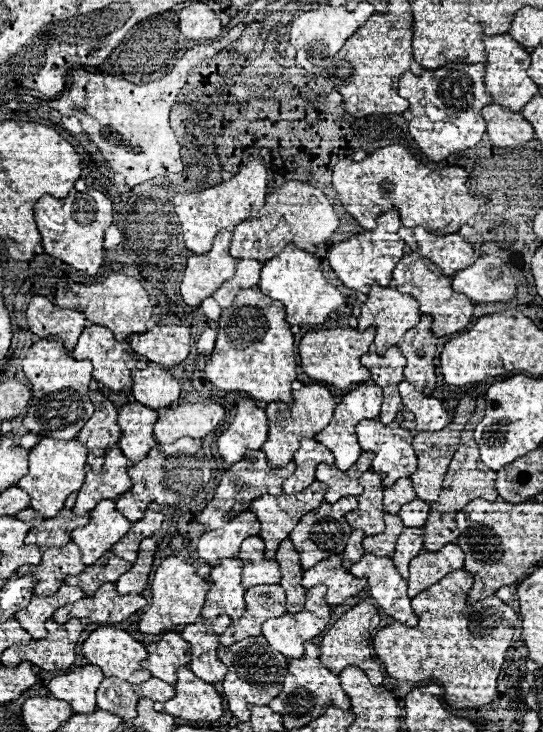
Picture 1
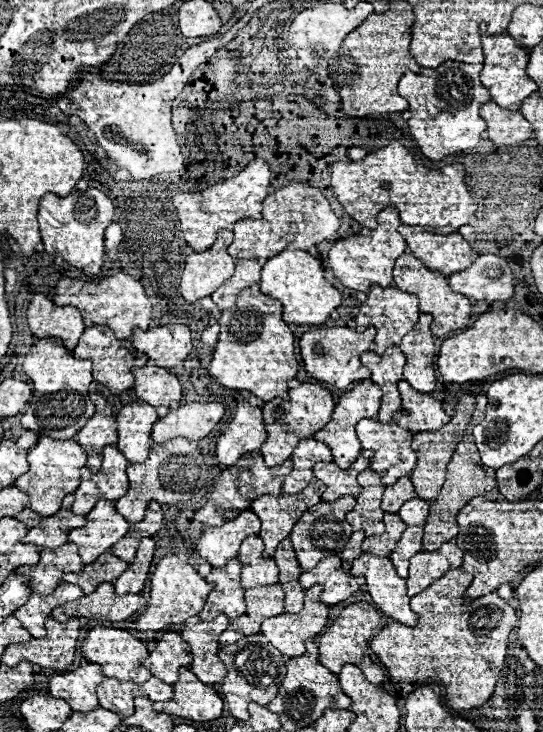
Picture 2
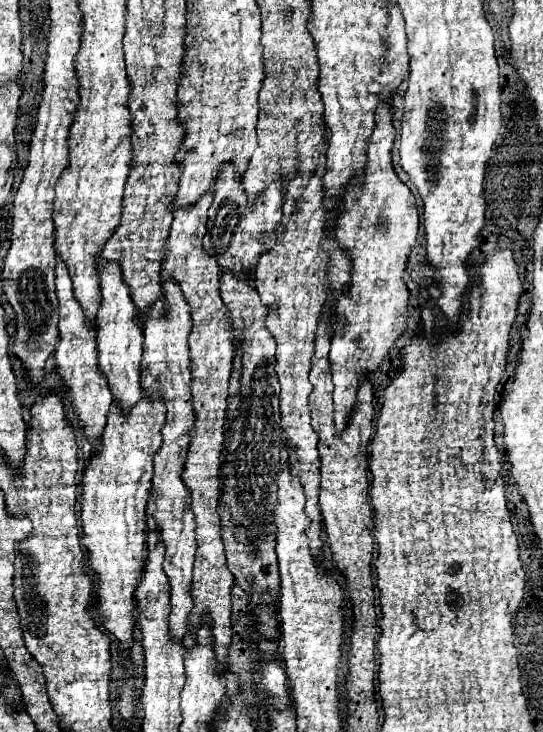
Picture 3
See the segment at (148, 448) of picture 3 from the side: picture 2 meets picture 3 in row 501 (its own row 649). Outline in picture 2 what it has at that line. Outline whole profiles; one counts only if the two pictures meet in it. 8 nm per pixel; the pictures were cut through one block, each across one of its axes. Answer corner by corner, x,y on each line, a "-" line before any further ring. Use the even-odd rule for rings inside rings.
92,628
88,636
82,642
82,654
88,662
100,664
104,670
104,676
118,678
122,682
144,682
150,678
150,672
146,666
142,666
142,660
150,654
146,648
146,642
134,638
128,630
120,628

